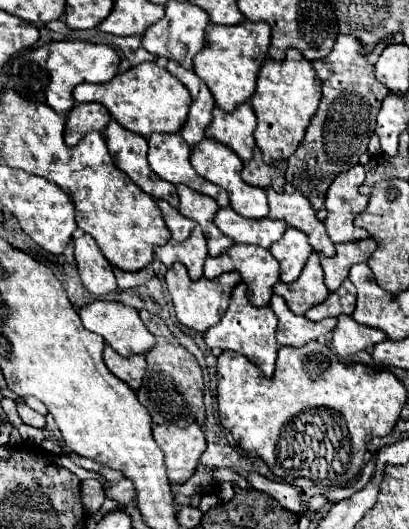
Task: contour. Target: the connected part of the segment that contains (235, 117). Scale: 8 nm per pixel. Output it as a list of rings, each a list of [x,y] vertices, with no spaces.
[[[250,103],[238,105],[232,113],[214,107],[212,123],[206,127],[206,137],[228,145],[232,151],[236,151],[236,155],[242,161],[248,161],[256,147],[254,129],[256,129],[256,115]]]

